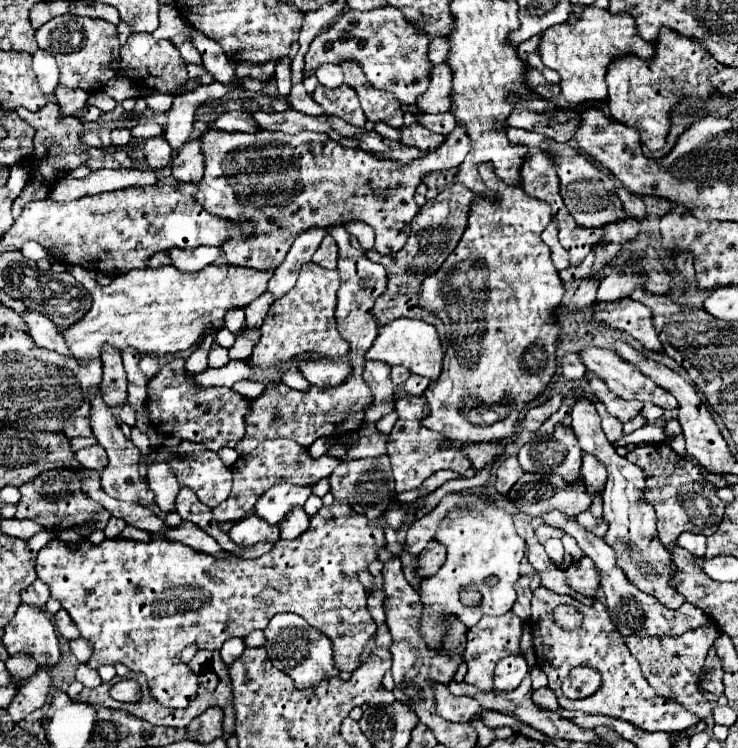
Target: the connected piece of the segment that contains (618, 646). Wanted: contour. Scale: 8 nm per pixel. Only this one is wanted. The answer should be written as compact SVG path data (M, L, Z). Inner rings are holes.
M537 588L533 592L533 602L531 602L531 626L533 626L533 644L535 644L535 656L537 656L537 666L547 674L549 678L549 688L555 692L557 702L561 708L567 710L583 710L589 714L603 714L603 716L615 716L621 720L627 720L643 730L655 732L681 732L685 728L693 728L701 722L699 716L693 712L685 710L681 704L657 694L649 682L645 680L639 662L631 656L631 652L625 646L625 640L621 634L617 634L617 628L611 622L609 610L595 600L593 606L585 606L569 596L555 594L547 588ZM559 604L569 604L575 606L583 614L583 624L577 630L563 630L555 624L551 618L553 610ZM575 666L591 666L601 672L603 684L597 694L585 698L585 700L569 700L561 692L561 684L565 676L569 674L571 668Z

